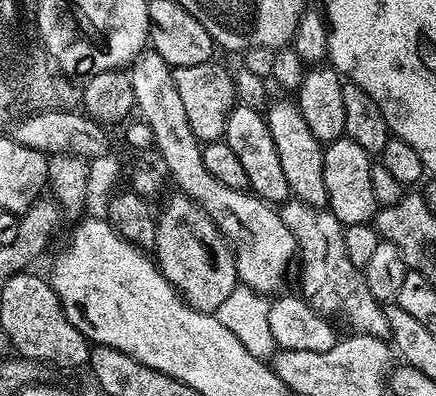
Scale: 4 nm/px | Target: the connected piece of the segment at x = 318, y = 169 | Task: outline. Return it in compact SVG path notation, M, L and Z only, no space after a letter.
M272 100L266 106L265 116L269 135L273 135L273 143L277 143L277 155L281 159L285 179L289 179L291 197L310 205L326 206L324 142L319 141L313 135L313 131L309 131L305 124L305 115L301 115L299 106L294 100L275 102Z

